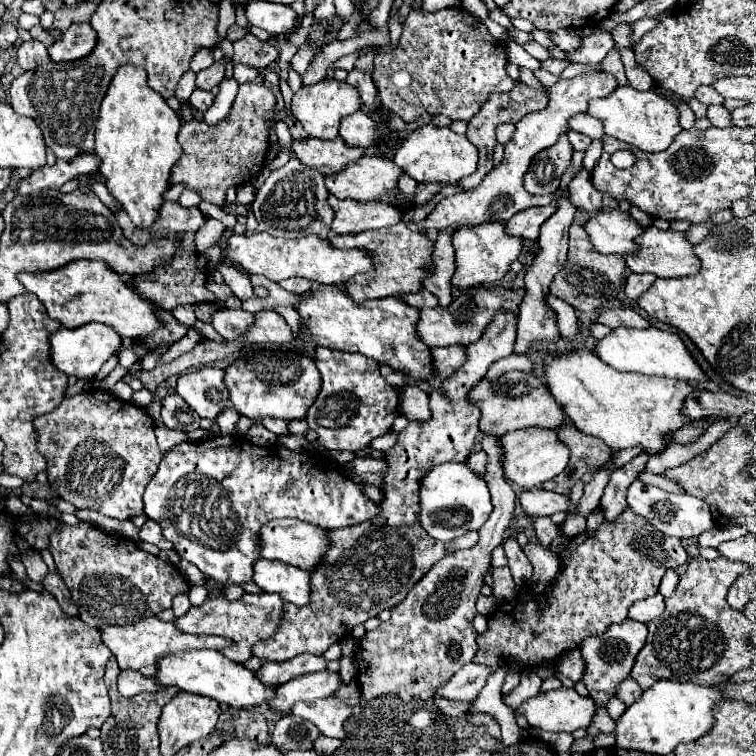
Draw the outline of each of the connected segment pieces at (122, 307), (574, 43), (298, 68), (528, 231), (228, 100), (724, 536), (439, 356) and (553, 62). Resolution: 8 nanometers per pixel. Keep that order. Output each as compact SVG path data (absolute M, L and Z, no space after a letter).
M77 260L73 264L67 264L63 268L51 270L51 272L39 272L39 274L19 274L19 280L23 282L23 286L33 292L47 308L47 314L53 320L59 320L63 326L67 328L77 328L83 326L87 322L103 322L103 324L111 324L123 338L131 336L131 338L149 338L157 328L163 326L163 322L159 320L157 312L153 310L153 304L141 296L137 296L135 290L129 288L129 284L115 272L111 270L103 260Z
M555 30L551 34L553 34L553 42L565 52L571 52L583 46L583 36L577 30Z
M303 46L303 48L299 48L297 54L295 54L293 60L291 60L291 68L293 68L299 76L303 76L315 52L317 52L317 46L313 46L313 48L311 48L311 46Z
M549 204L545 208L527 208L519 214L515 214L511 220L507 220L507 232L513 236L523 236L525 240L537 240L539 238L539 228L545 220L553 216L557 206Z
M231 78L231 80L223 80L219 84L219 94L215 96L215 102L213 106L203 114L203 122L209 124L209 126L217 126L225 116L227 112L231 110L231 104L235 100L235 92L237 92L239 84Z
M715 526L699 536L699 546L717 548L721 542L735 540L739 536L745 536L745 534L747 534L747 530L743 526Z
M447 346L447 348L431 348L433 354L433 366L435 366L435 378L429 382L433 388L439 386L439 382L443 382L451 372L455 372L455 368L459 368L465 358L467 358L467 350L465 346Z
M549 58L542 63L542 67L549 71L551 74L559 75L569 64L568 60L558 60L555 58Z

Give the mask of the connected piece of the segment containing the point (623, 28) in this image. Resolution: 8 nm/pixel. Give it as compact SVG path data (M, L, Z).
M623 22L613 30L613 42L615 42L615 48L631 48L633 46L629 22Z

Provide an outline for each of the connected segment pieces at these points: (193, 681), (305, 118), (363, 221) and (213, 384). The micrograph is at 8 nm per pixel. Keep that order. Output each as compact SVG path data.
M195 650L195 652L179 652L175 656L165 656L159 660L159 676L155 676L161 686L179 686L185 692L201 694L213 698L217 702L235 706L235 708L253 708L263 702L271 702L275 698L277 686L269 686L257 678L255 670L245 668L229 660L219 650Z
M335 78L331 80L321 80L313 86L303 86L299 92L293 94L291 102L291 112L293 116L303 124L307 134L311 138L319 140L333 140L339 136L339 126L341 120L361 108L361 96L355 88L351 88L347 82L337 82Z
M329 196L329 204L335 210L335 234L359 234L365 230L395 226L401 220L401 210L385 202L359 204L355 200L339 200Z
M201 368L189 374L183 374L177 380L177 394L201 416L201 418L211 418L215 420L225 406L229 406L229 390L223 382L225 372L221 368Z

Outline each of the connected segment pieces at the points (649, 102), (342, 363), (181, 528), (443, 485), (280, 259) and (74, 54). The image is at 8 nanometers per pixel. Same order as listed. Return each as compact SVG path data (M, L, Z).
M617 86L611 96L591 100L587 112L603 122L605 134L615 136L645 152L663 152L681 132L679 108L653 90L639 92L633 86Z
M315 348L315 364L323 376L321 392L307 412L309 428L319 434L317 442L327 450L359 452L373 438L391 430L399 414L399 392L389 386L379 372L379 364L359 352Z
M211 434L205 440L181 442L171 448L161 460L157 474L147 484L145 514L163 528L163 536L173 544L175 552L195 564L205 576L207 598L223 596L223 586L253 582L255 560L261 558L259 530L275 518L299 518L311 524L319 524L327 530L337 530L379 516L379 504L365 496L365 486L355 484L341 468L333 466L327 458L315 456L311 460L309 452L293 452L281 444L255 446L245 436L221 436Z
M439 464L423 478L421 524L437 540L453 540L469 530L479 530L493 510L487 482L467 464Z
M255 232L251 236L245 234L231 236L229 248L223 252L223 258L227 262L235 262L239 270L243 268L249 274L263 274L275 282L281 282L291 276L301 276L315 284L331 284L331 286L341 286L351 276L359 272L369 272L373 266L373 254L365 248L339 250L329 240L319 236L303 236L297 240L289 240L271 236L269 232Z
M71 24L61 38L49 46L49 56L53 62L71 62L87 56L97 42L95 30L89 24Z

